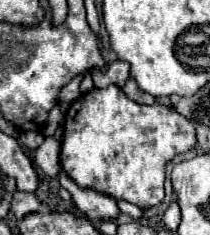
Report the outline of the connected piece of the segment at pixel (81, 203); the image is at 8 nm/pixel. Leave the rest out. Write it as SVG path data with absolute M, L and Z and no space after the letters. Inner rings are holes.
M61 173L57 175L61 187L65 187L71 195L75 205L79 207L81 213L85 213L91 219L113 219L117 217L121 211L117 209L117 203L113 197L103 195L99 191L93 189L81 189L77 183L73 183L73 179L69 179L69 175Z

